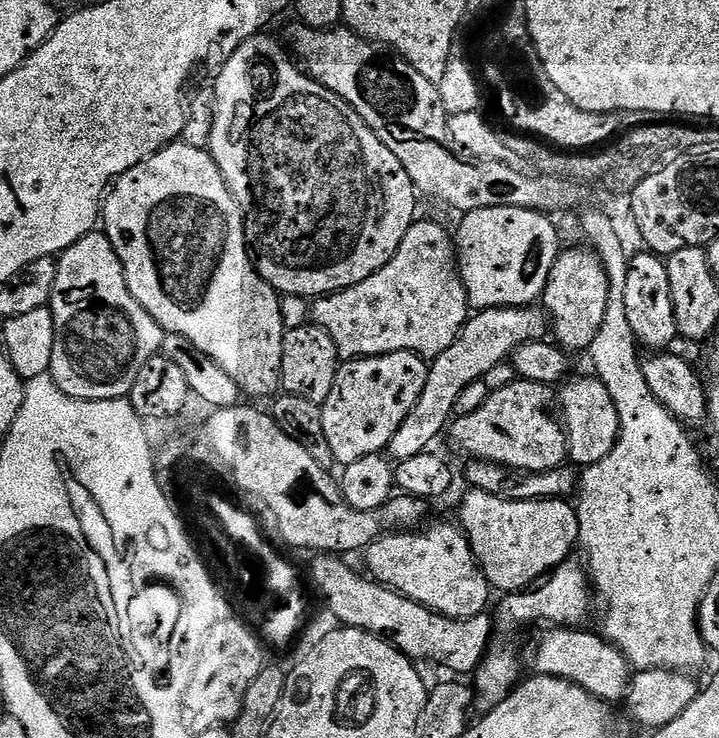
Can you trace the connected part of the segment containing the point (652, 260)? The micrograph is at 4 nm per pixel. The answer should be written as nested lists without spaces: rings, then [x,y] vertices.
[[[641,250],[628,261],[626,275],[626,315],[637,345],[648,347],[648,350],[668,350],[678,340],[674,302],[670,294],[670,274],[665,257],[655,252]]]

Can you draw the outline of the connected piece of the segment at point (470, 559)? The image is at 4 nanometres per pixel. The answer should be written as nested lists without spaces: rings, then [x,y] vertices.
[[[436,524],[423,530],[389,531],[368,545],[366,555],[368,568],[373,572],[369,573],[385,588],[395,588],[431,612],[465,620],[487,609],[484,607],[488,604],[490,585],[468,545],[468,537],[452,524]]]

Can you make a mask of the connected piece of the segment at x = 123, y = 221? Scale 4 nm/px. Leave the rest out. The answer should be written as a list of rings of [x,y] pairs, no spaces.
[[[184,143],[168,144],[144,163],[134,166],[126,174],[116,177],[102,204],[102,231],[114,246],[114,250],[122,262],[122,270],[126,274],[126,286],[130,290],[130,294],[134,294],[134,298],[138,298],[138,302],[144,307],[146,314],[150,314],[150,318],[154,318],[154,322],[158,322],[158,326],[164,329],[165,333],[182,334],[182,338],[186,338],[186,342],[190,342],[193,348],[202,350],[202,354],[214,358],[214,362],[218,362],[218,366],[222,366],[222,370],[226,370],[226,374],[230,374],[230,378],[234,378],[234,382],[238,384],[245,397],[268,395],[271,397],[280,388],[282,342],[286,331],[282,322],[280,296],[276,289],[269,286],[256,271],[252,253],[244,237],[244,216],[240,212],[238,202],[234,202],[234,198],[222,178],[222,170],[218,170],[212,153],[203,147],[200,147],[201,149],[195,148],[192,144]]]

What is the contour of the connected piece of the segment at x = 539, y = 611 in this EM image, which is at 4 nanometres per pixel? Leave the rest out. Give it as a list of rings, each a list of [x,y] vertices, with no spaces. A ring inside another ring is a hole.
[[[565,562],[553,568],[547,578],[541,579],[535,586],[527,590],[521,590],[515,594],[503,597],[504,601],[494,611],[495,639],[491,641],[490,647],[484,653],[483,667],[496,668],[485,680],[474,684],[474,708],[477,713],[483,714],[494,710],[498,702],[502,702],[512,693],[513,688],[520,683],[520,660],[516,657],[516,644],[510,637],[519,630],[520,624],[532,624],[536,619],[549,620],[552,626],[580,626],[585,622],[588,611],[592,608],[594,592],[590,587],[590,581],[585,569],[580,568],[573,562]]]

